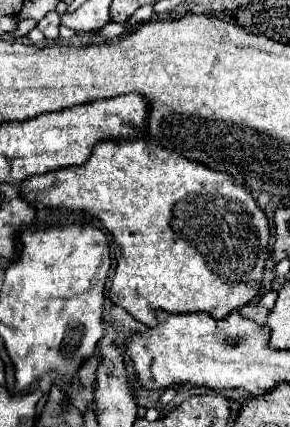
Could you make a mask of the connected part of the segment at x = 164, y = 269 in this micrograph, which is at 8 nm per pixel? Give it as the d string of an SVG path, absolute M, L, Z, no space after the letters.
M147 139L103 141L95 145L85 165L29 177L21 183L21 195L29 203L41 201L49 207L65 205L69 211L83 211L101 221L101 227L109 231L119 245L119 265L111 281L109 297L147 327L157 325L157 311L203 311L213 319L225 319L229 313L255 299L263 289L271 227L253 195L227 177L227 173L183 159Z

